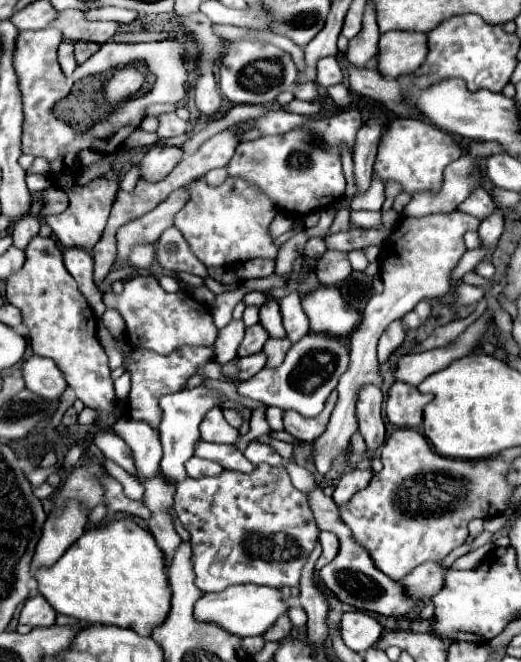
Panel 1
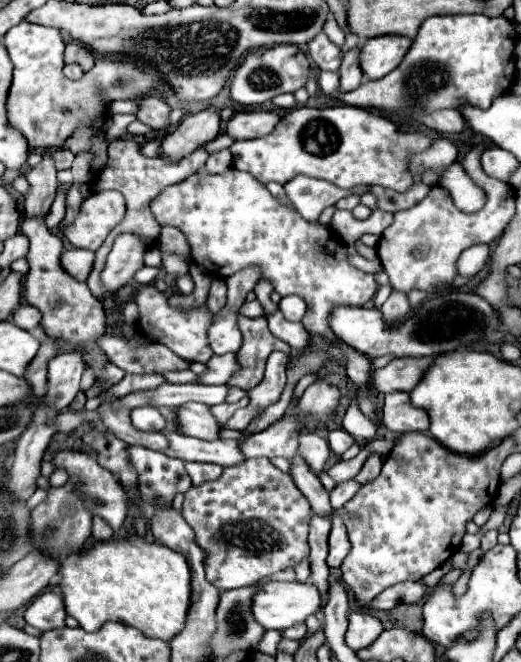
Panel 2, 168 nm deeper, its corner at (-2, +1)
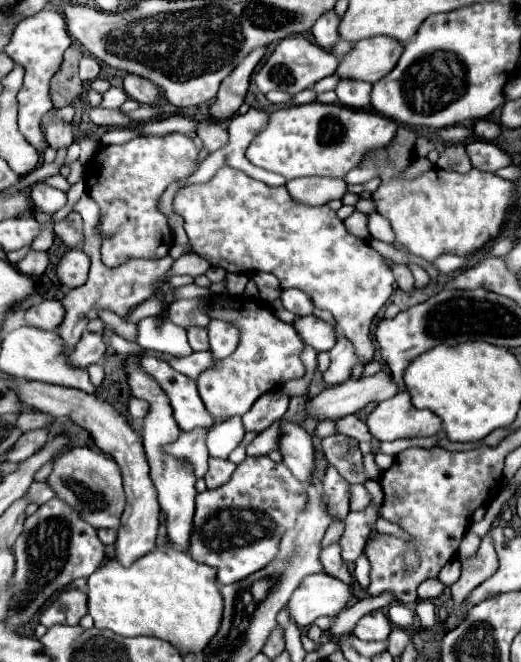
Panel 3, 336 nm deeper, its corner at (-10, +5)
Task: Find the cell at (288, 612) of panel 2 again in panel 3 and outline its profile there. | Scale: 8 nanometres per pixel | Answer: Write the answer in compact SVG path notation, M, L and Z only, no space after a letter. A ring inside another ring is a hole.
M326 572L306 576L302 584L294 590L288 612L298 626L310 626L320 616L340 614L350 600L354 600L354 588Z

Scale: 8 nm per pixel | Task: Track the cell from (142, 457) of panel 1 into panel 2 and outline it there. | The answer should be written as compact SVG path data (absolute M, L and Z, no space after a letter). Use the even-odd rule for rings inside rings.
M134 408L132 414L132 426L142 432L154 432L154 430L164 430L166 422L162 420L162 414L156 408Z

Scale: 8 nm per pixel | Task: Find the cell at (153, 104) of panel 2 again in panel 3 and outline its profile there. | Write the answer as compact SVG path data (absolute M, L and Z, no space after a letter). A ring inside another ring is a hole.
M136 74L124 76L124 92L140 104L156 104L158 102L158 88L150 80L136 76Z

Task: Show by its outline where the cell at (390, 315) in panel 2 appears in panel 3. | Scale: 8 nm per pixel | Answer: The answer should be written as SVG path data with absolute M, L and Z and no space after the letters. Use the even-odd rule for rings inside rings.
M392 264L392 274L404 292L410 292L414 288L414 276L406 264Z

